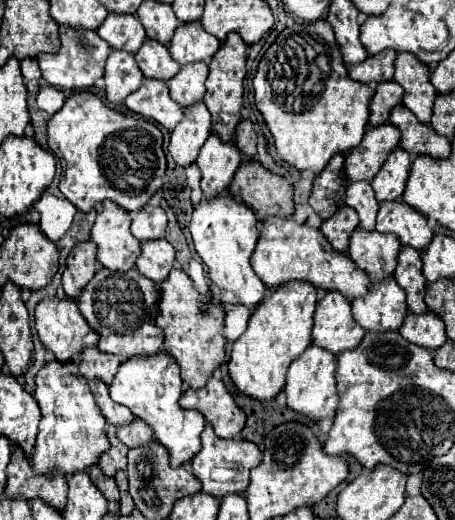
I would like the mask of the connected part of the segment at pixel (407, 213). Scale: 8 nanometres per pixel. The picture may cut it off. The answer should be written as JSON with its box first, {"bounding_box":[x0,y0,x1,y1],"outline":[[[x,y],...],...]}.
{"bounding_box":[377,202,431,250],"outline":[[[381,202],[377,214],[377,230],[393,232],[399,236],[401,244],[409,244],[423,250],[431,242],[431,228],[427,226],[425,214],[417,214],[407,202]]]}

